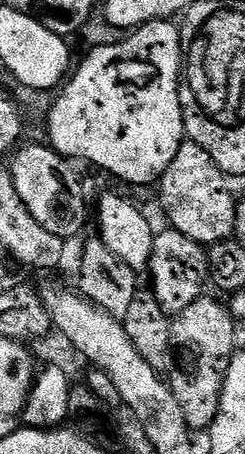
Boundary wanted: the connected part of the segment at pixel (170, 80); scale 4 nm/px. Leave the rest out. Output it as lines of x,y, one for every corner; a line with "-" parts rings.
154,19
151,23
145,23
142,27
134,28
117,44
108,47
92,46
84,57
83,64
74,68
73,74
62,84
59,96
55,99
55,104
51,107
51,112
47,115
47,131
51,134
50,146
55,148
58,155
66,157
68,160
84,159
87,163
92,163
95,167
100,167
103,171
108,171
115,179
120,179
123,183
132,183
135,187
143,187
146,183
158,184
159,179
169,169
173,157
177,157
177,149
185,141
183,130
183,101
181,98
181,72
185,67
185,56
183,54
183,37
178,26
167,19

